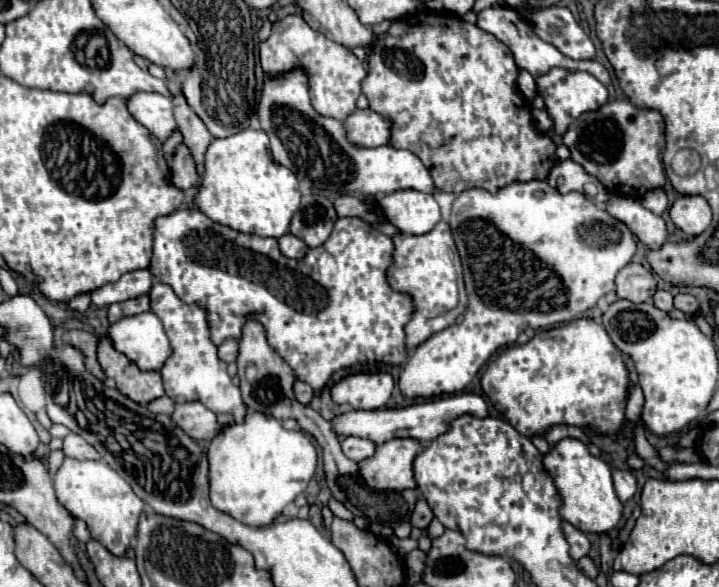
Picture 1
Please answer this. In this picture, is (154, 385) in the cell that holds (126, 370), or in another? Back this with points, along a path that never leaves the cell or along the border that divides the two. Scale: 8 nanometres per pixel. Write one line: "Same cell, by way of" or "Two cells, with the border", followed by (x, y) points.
Same cell, by way of (141, 378)

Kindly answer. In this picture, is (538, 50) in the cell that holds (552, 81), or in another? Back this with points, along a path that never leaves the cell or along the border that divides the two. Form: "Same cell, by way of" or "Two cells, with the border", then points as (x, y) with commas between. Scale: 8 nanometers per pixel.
Two cells, with the border (536, 79), (552, 70), (580, 70), (589, 72), (589, 74), (592, 74), (599, 82), (602, 82), (610, 89)

